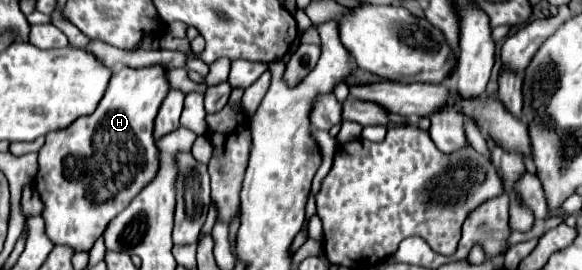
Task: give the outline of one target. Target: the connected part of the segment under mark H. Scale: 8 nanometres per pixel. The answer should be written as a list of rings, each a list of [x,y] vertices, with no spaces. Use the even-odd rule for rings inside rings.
[[[121,67],[113,73],[109,89],[93,115],[73,121],[65,131],[47,135],[39,151],[39,171],[33,187],[43,201],[41,217],[53,245],[69,245],[75,253],[87,253],[103,235],[107,223],[153,181],[159,167],[153,119],[167,91],[165,67]]]

